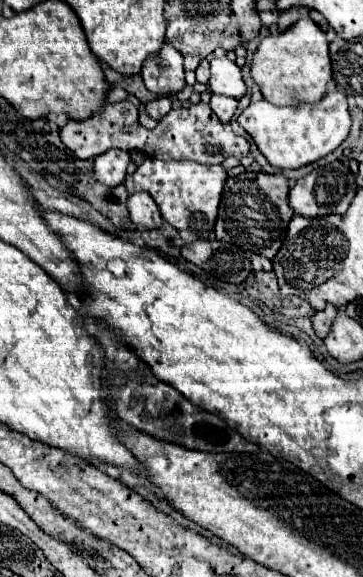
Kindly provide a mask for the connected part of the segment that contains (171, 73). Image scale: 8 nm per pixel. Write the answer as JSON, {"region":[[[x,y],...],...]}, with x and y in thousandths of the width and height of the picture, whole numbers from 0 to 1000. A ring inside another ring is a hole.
{"region":[[[449,76],[449,83],[399,107],[388,132],[405,156],[427,166],[493,163],[510,153],[504,97],[471,76]]]}

